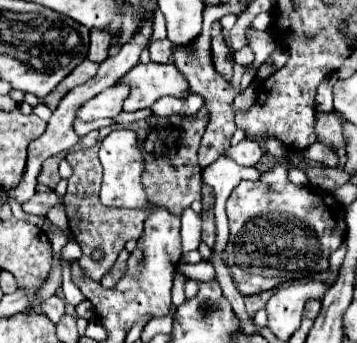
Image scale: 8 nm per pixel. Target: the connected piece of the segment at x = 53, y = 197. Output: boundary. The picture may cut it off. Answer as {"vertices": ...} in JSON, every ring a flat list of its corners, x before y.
{"vertices":[[47,190,47,192,35,194,29,202,25,202,23,210,29,212,29,214,41,214,41,216,45,216,53,206,59,206,59,204,65,204,63,196,59,196,55,190]]}

